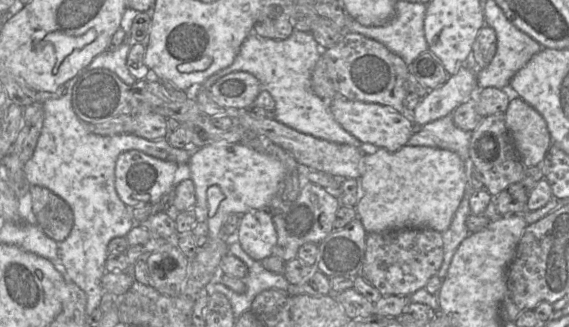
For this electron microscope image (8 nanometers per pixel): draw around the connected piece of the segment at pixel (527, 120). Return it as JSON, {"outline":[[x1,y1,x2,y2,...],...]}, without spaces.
{"outline":[[512,96,505,112,505,122,524,167,541,164,553,144,544,118,521,98]]}

